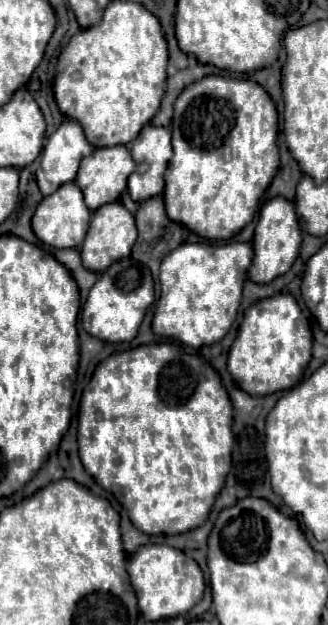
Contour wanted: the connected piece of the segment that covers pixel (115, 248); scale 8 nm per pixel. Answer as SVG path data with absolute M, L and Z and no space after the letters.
M115 201L115 203L107 203L103 205L103 209L97 209L93 213L93 221L91 227L87 231L85 243L81 247L81 257L83 257L83 265L91 271L105 271L109 265L113 265L115 261L129 257L131 247L137 239L137 227L135 227L135 217L123 207L123 203Z

